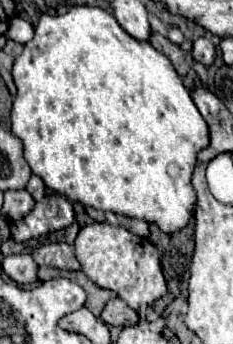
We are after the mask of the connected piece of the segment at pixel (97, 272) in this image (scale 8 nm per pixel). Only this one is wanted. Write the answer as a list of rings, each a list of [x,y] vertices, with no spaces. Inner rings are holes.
[[[91,222],[83,226],[75,240],[75,256],[93,284],[117,292],[119,298],[137,312],[143,312],[167,292],[157,248],[149,240],[121,226],[111,226],[107,222]]]

